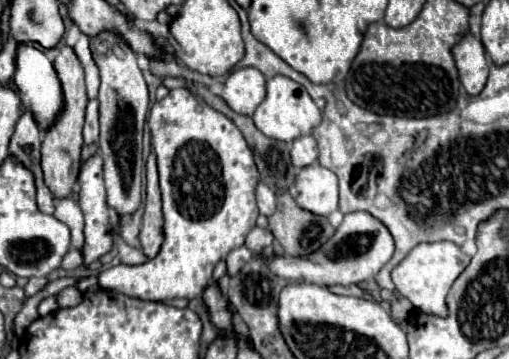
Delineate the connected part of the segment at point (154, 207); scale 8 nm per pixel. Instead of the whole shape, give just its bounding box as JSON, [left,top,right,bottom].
[141,153,163,259]

